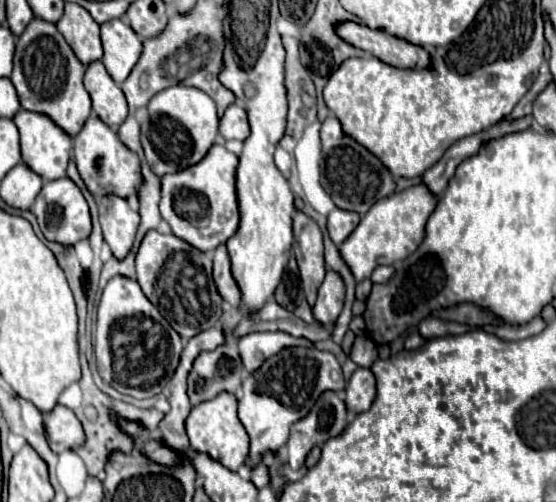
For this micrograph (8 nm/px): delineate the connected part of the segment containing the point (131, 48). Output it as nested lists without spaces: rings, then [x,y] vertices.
[[[115,18],[101,24],[101,42],[105,50],[101,62],[109,76],[121,84],[141,56],[141,40],[123,18]]]

